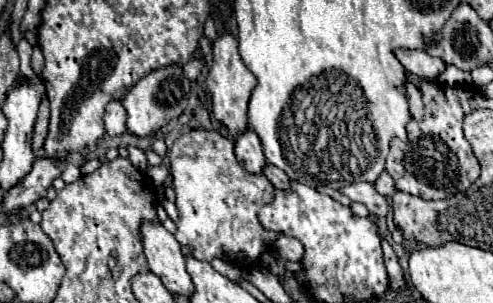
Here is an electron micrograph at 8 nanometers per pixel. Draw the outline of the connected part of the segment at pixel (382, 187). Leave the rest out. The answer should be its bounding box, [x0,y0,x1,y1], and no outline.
[374,170,396,196]

